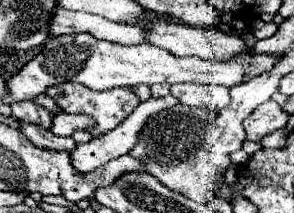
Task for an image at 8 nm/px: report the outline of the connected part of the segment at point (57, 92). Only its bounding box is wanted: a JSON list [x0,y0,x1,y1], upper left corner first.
[47,83,139,137]

